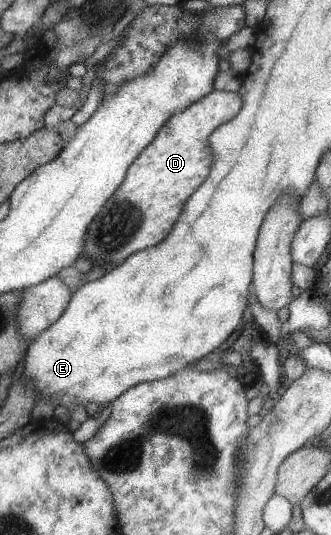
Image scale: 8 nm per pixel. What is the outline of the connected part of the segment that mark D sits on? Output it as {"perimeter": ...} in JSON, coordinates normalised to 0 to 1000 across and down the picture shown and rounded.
{"perimeter":[[[644,164],[625,178],[514,217],[465,260],[393,307],[372,340],[287,404],[257,445],[248,477],[281,493],[335,501],[390,477],[492,449],[559,374],[625,329],[637,292],[625,254],[722,209],[722,179]]]}

